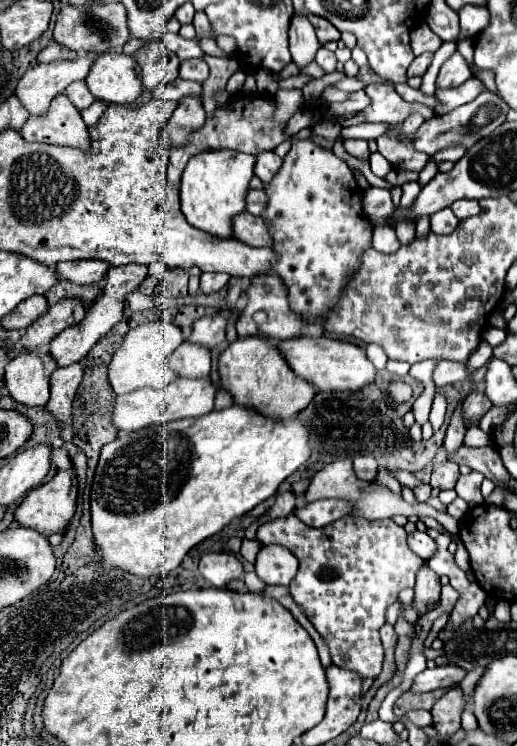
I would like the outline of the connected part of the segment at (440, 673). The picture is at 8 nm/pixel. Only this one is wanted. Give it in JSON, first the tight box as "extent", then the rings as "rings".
{"extent":[408,665,466,693],"rings":[[[454,665],[424,669],[422,673],[418,673],[412,679],[412,685],[408,691],[426,693],[426,691],[436,691],[436,689],[448,689],[448,687],[460,683],[464,675],[466,675],[466,671],[460,667],[454,667]]]}

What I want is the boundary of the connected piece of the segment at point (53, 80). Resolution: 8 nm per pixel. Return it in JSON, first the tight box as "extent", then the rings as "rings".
{"extent":[16,53,96,115],"rings":[[[96,53],[80,55],[74,61],[54,61],[54,63],[40,63],[24,73],[16,87],[16,97],[30,111],[30,115],[44,115],[56,95],[60,95],[72,81],[86,79],[88,69]]]}

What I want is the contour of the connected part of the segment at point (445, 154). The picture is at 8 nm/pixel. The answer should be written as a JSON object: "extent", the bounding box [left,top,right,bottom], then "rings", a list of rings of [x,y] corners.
{"extent":[434,147,466,165],"rings":[[[456,147],[456,149],[444,149],[444,151],[438,151],[438,153],[434,155],[434,163],[436,163],[436,165],[440,165],[440,163],[444,163],[444,161],[456,163],[456,161],[462,159],[464,153],[466,153],[466,151],[464,151],[462,147]]]}

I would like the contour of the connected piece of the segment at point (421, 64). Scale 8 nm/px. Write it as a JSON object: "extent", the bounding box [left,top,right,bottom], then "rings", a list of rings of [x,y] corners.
{"extent":[408,53,432,77],"rings":[[[422,53],[420,57],[416,57],[416,59],[410,63],[408,75],[410,75],[410,77],[412,77],[412,75],[424,75],[426,69],[428,69],[428,65],[430,65],[430,61],[432,61],[432,53]]]}

